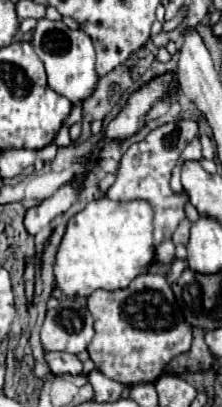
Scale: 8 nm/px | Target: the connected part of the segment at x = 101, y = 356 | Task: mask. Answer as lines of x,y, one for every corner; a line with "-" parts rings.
145,273
119,291
93,291
87,299
95,319
95,337
87,351
95,369
125,385
151,383
161,377
163,367
177,355
187,353
193,341
191,327
181,315
171,285
163,275

